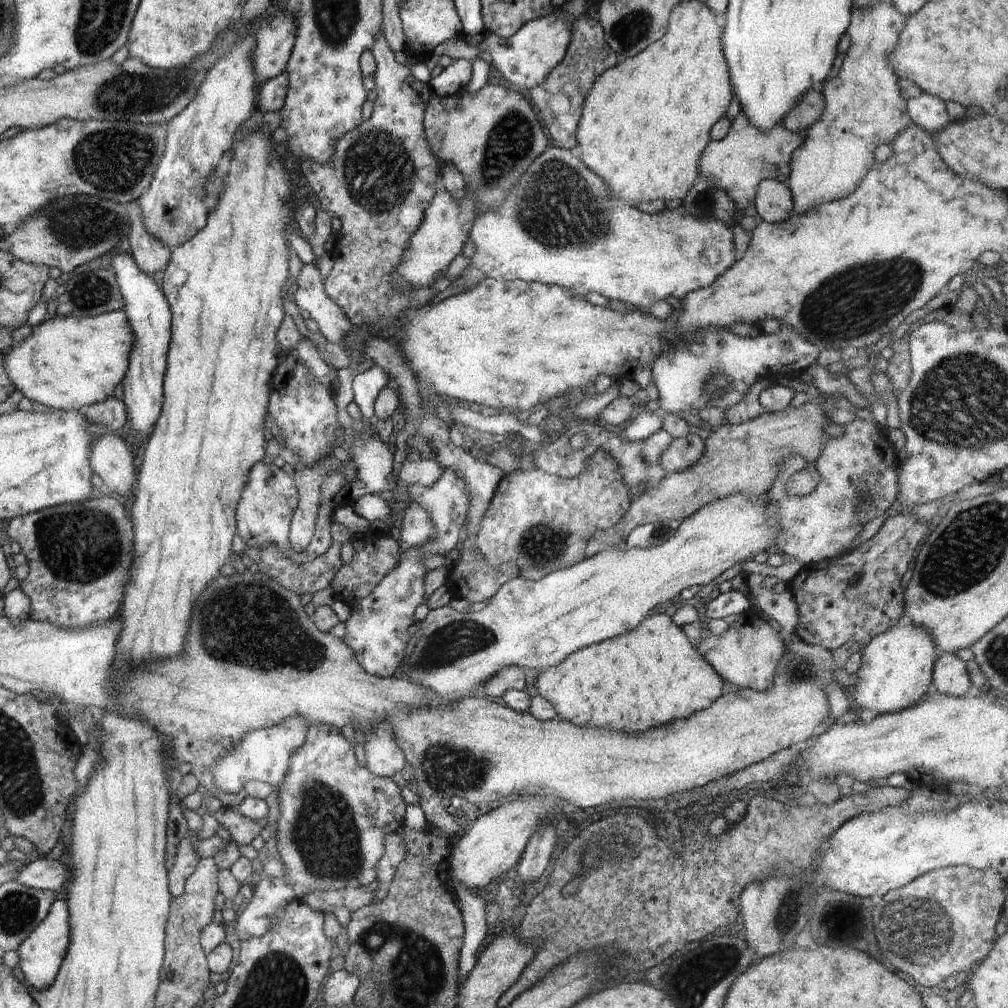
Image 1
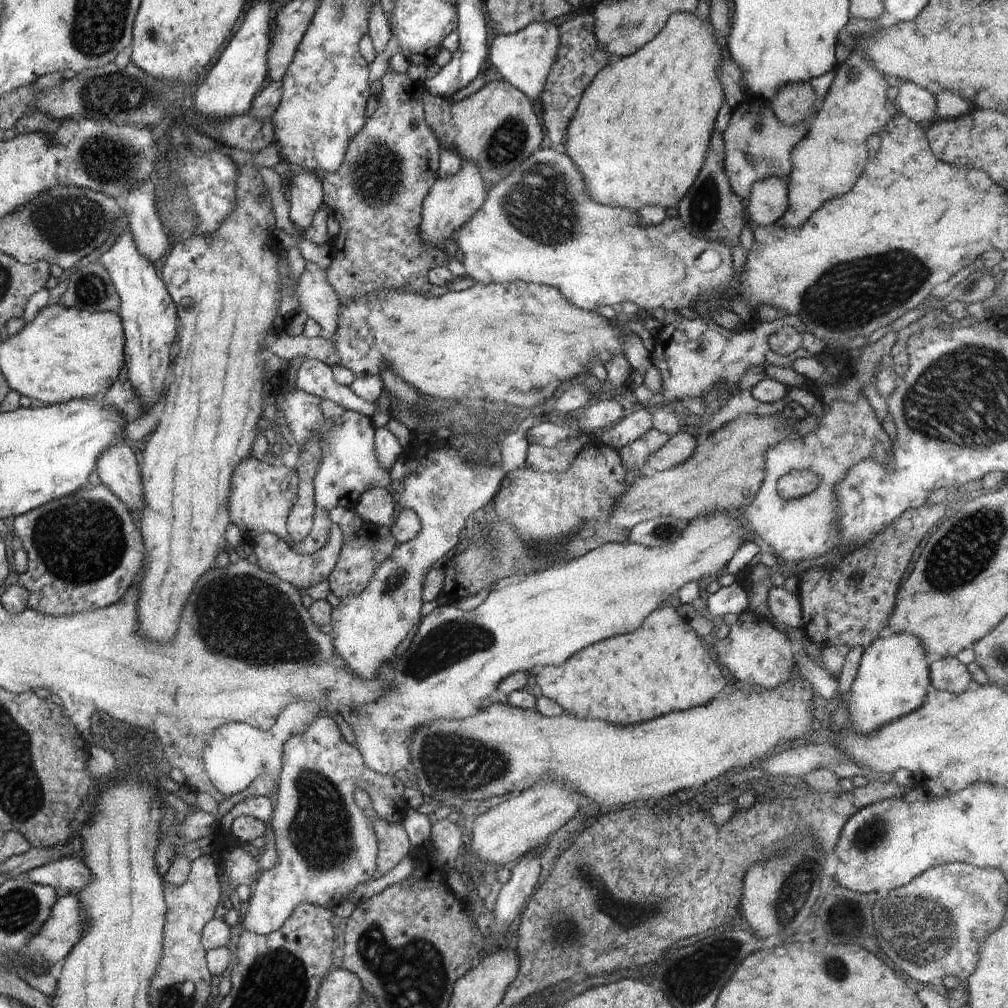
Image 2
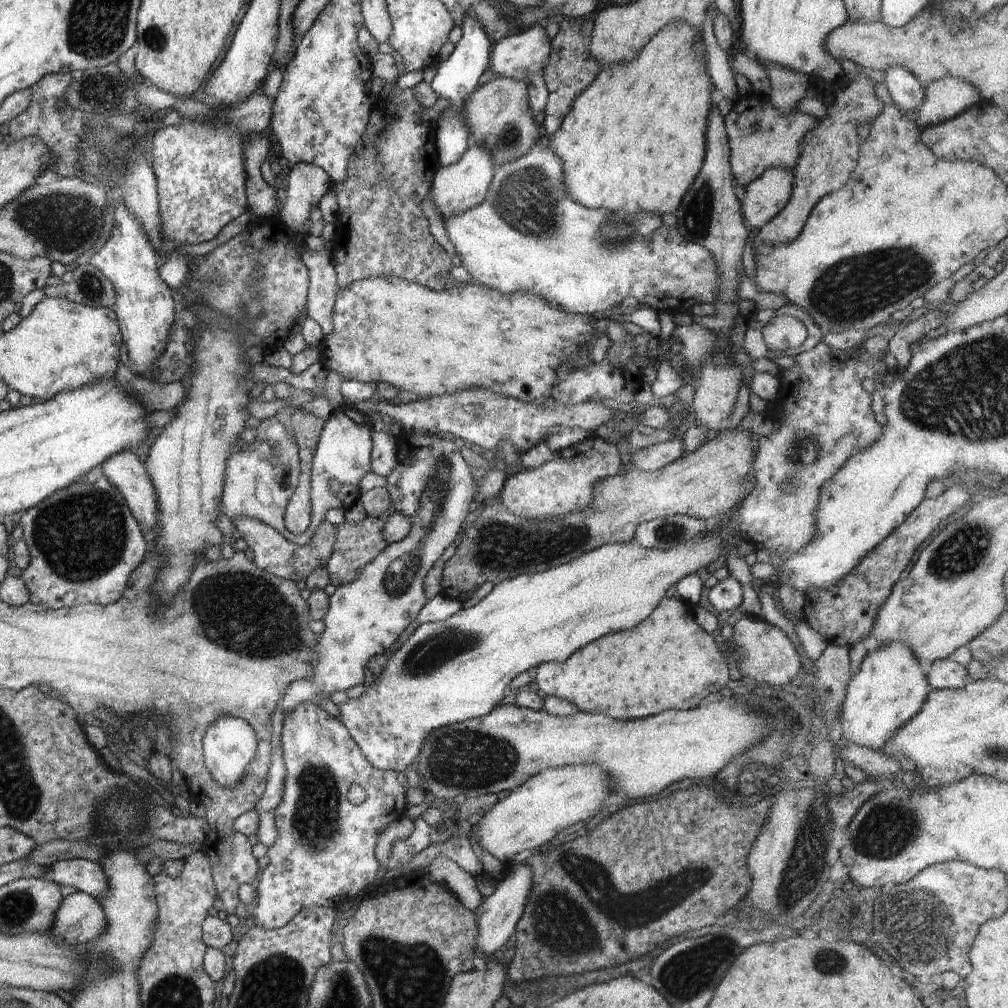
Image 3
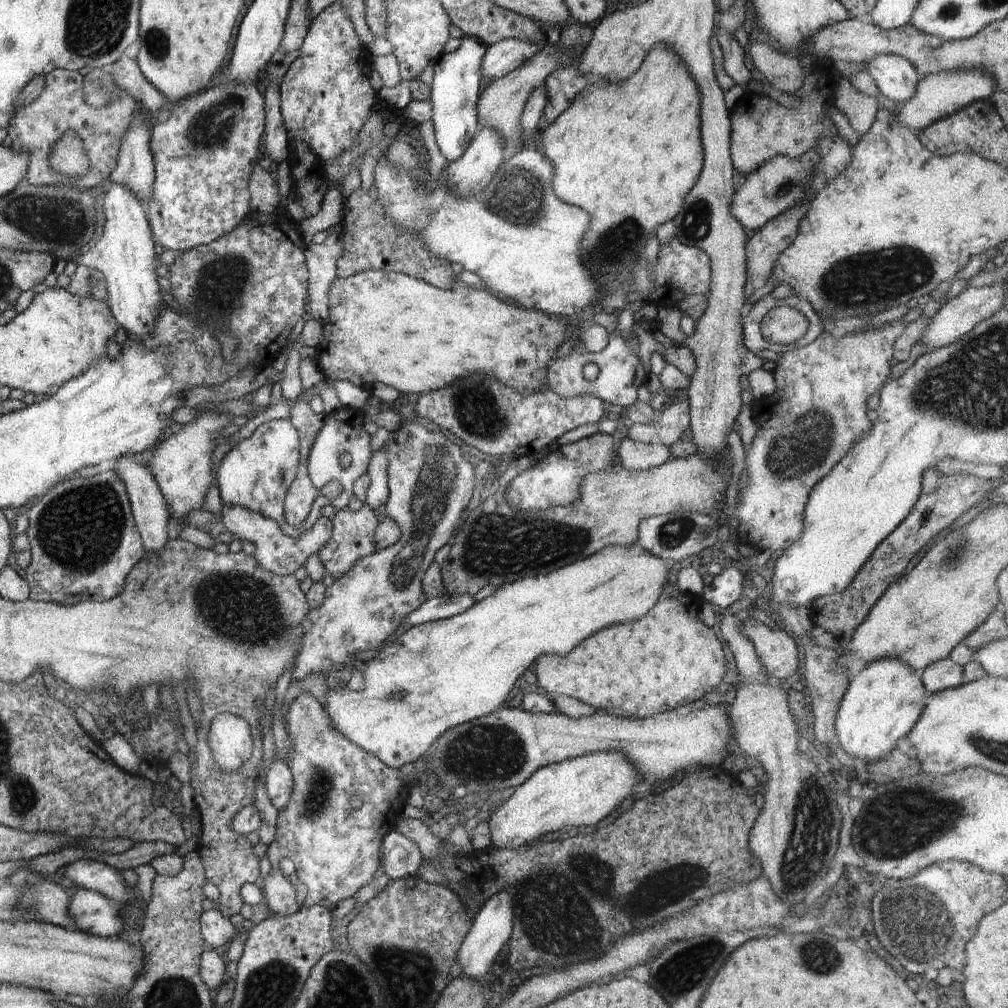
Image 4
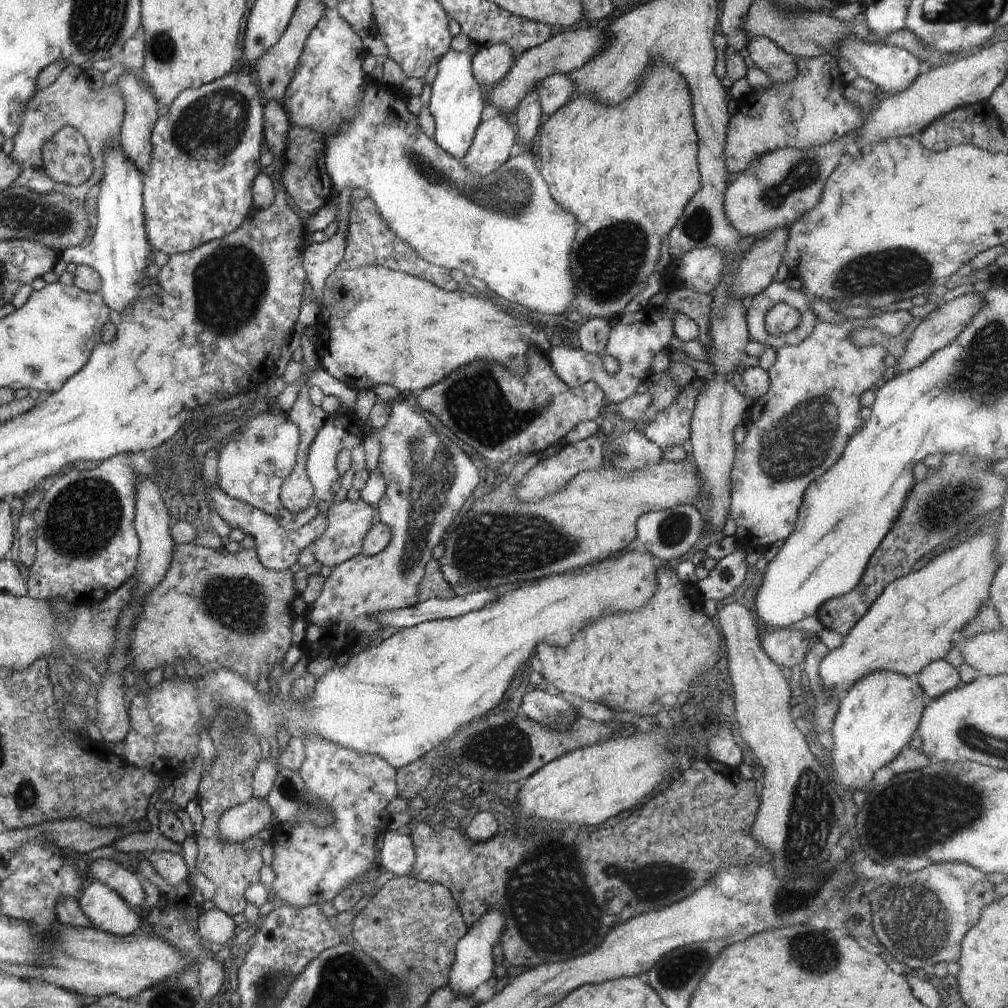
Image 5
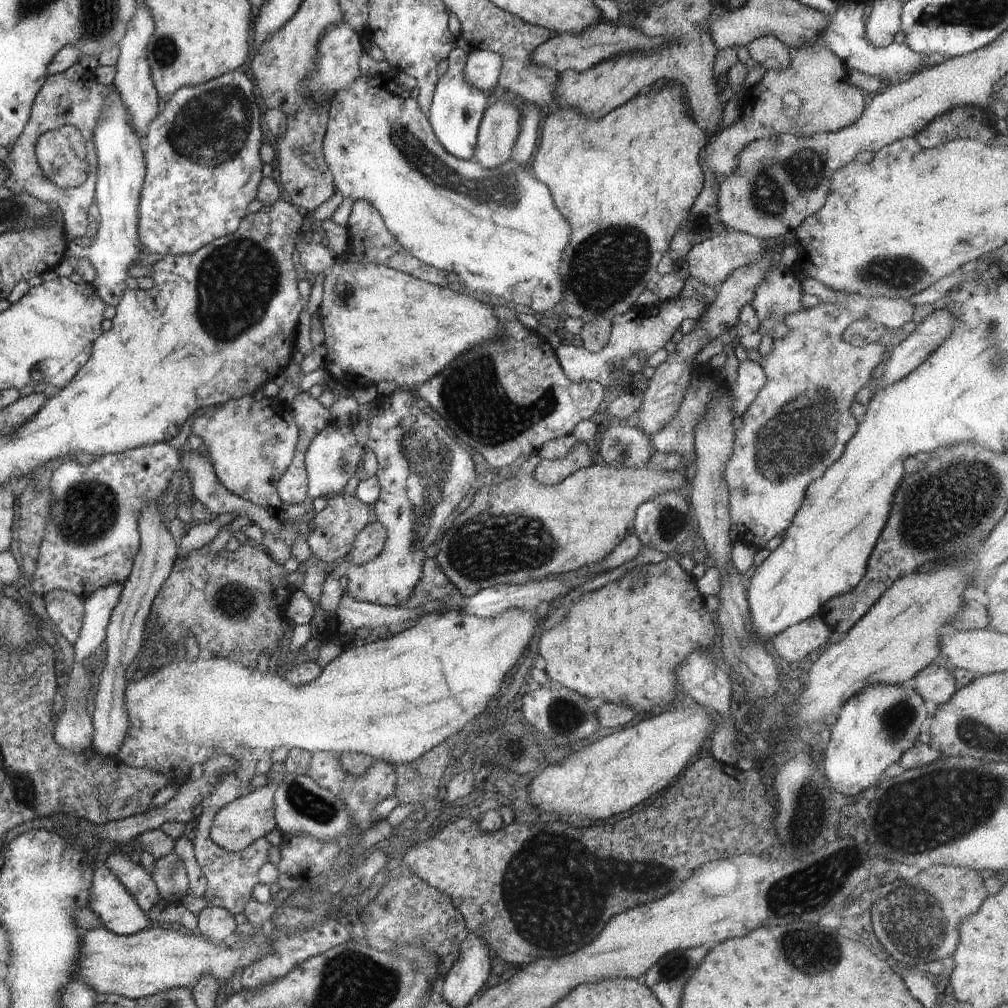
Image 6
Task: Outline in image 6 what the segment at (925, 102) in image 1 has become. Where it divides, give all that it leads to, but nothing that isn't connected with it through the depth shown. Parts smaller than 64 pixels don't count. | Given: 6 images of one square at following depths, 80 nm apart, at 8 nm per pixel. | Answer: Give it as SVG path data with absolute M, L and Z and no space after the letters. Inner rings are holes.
M840 2L840 8L829 15L829 26L821 34L823 43L842 61L847 71L856 71L860 74L876 77L884 84L894 84L908 78L914 72L948 60L946 55L917 53L908 45L893 41L885 47L875 47L865 35L864 18L869 10L869 5L864 2Z

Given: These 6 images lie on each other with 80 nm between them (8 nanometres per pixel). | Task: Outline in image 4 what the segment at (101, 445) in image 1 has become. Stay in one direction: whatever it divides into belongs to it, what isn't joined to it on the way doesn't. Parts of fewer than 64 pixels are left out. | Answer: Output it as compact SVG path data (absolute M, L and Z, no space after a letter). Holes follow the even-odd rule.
M124 455L116 460L113 471L122 481L126 489L131 511L140 533L143 547L146 553L157 553L164 548L166 541L173 537L172 522L169 518L169 510L165 500L162 498L157 482L154 480L151 472L146 467L138 463L133 455Z

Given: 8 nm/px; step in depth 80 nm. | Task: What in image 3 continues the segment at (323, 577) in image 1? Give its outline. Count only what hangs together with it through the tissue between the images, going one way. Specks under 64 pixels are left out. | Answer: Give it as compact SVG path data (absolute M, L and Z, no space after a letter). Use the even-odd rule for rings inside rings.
M244 517L234 519L232 522L238 534L240 534L240 538L246 540L249 548L254 552L253 563L257 565L259 569L272 573L281 579L296 582L298 582L298 580L306 581L306 578L308 578L316 568L325 568L328 559L334 552L334 543L337 541L335 535L336 526L326 520L322 521L313 539L302 547L286 540L275 528L259 520Z

